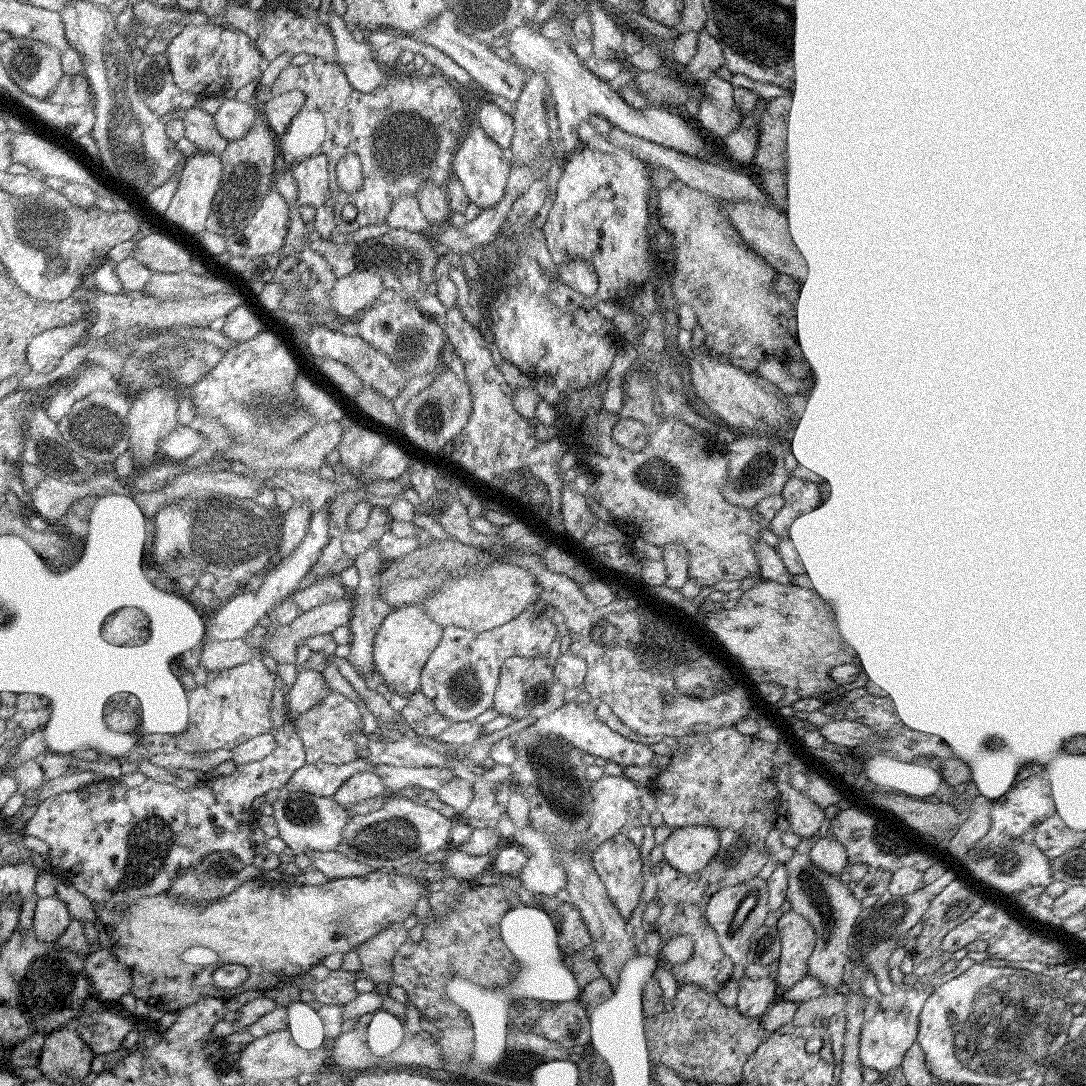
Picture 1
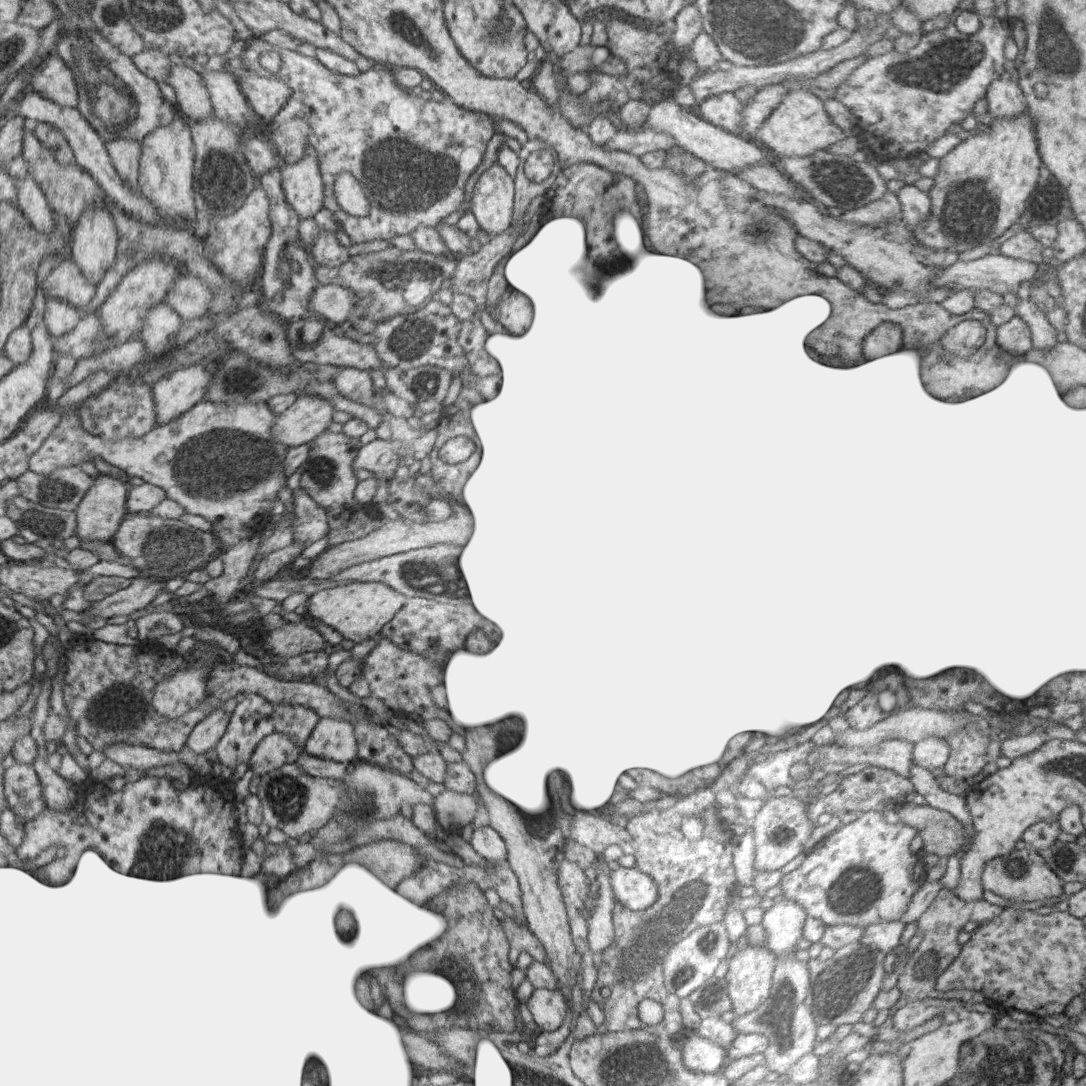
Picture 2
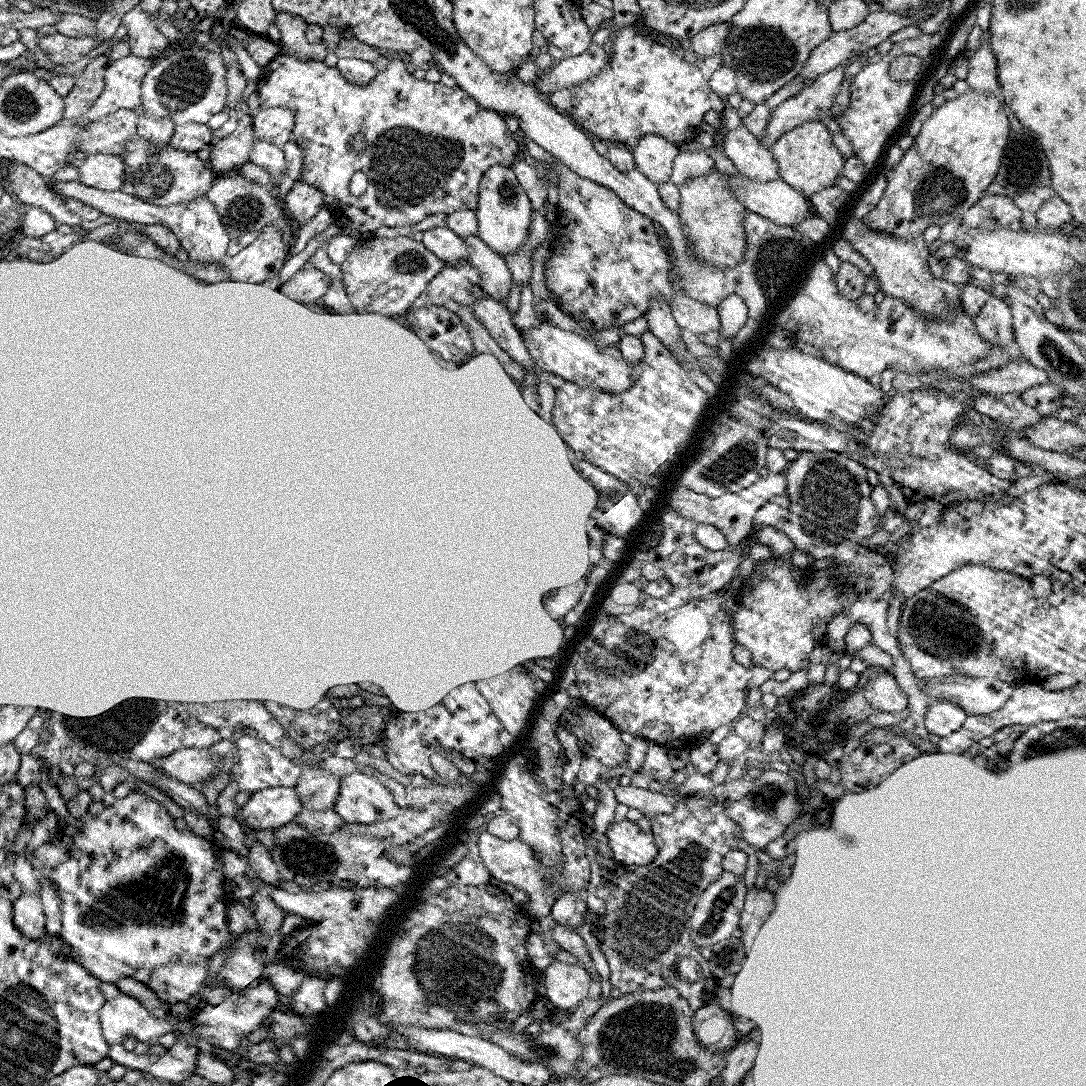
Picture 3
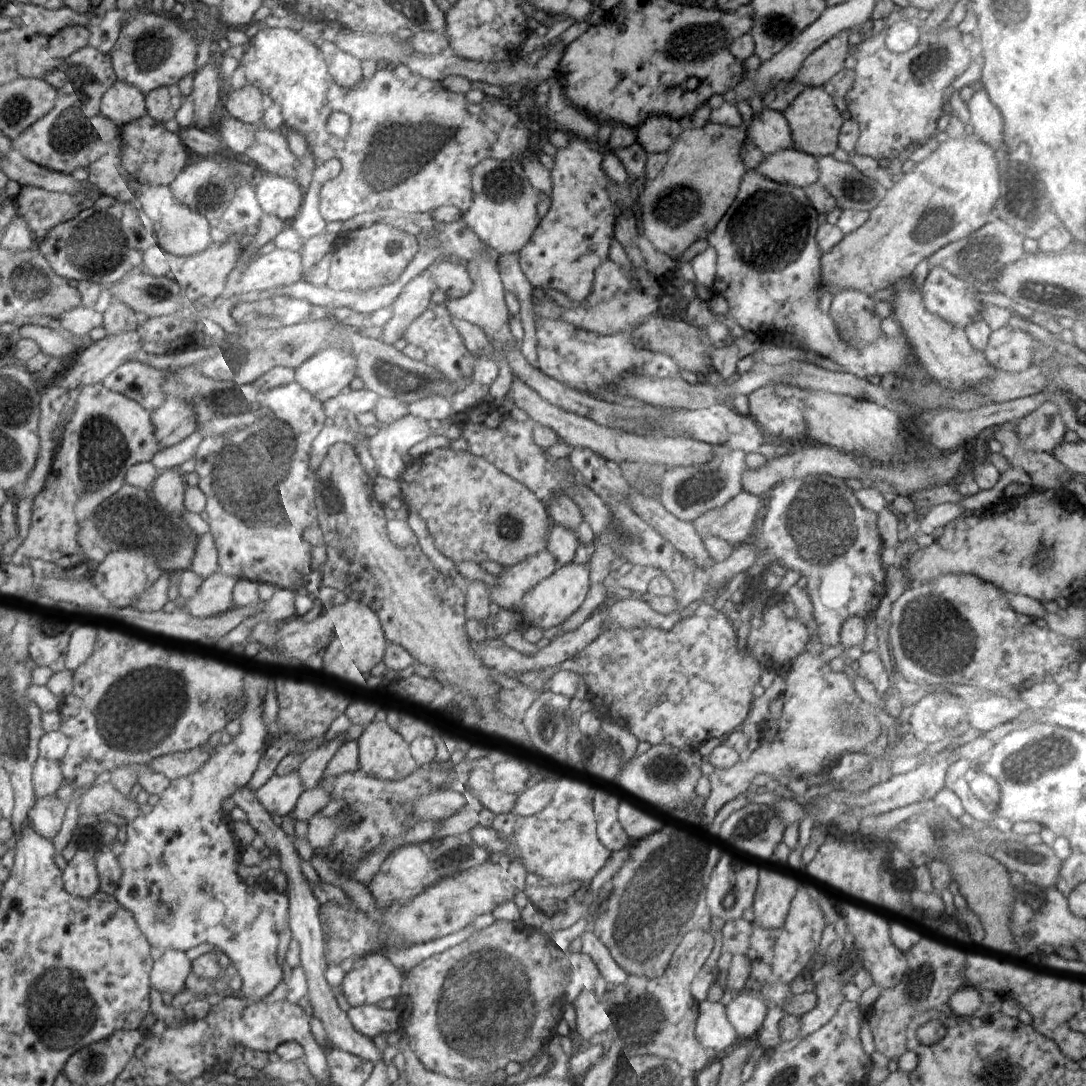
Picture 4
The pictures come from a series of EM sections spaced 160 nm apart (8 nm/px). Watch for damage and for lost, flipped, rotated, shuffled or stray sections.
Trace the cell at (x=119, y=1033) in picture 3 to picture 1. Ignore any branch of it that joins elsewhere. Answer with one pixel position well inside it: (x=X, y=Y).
(x=113, y=979)

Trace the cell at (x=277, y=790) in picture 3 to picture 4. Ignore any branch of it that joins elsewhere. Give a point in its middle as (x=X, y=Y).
(x=279, y=795)

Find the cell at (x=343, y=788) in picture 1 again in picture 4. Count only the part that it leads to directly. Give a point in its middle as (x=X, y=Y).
(x=383, y=753)

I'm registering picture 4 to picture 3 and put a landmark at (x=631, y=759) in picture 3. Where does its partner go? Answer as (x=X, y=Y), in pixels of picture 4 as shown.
(x=633, y=776)

